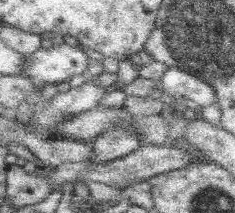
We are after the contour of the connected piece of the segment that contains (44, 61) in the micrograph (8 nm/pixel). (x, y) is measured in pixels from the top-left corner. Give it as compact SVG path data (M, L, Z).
M53 45L28 54L23 71L38 84L69 82L74 75L86 75L88 55L72 45Z

